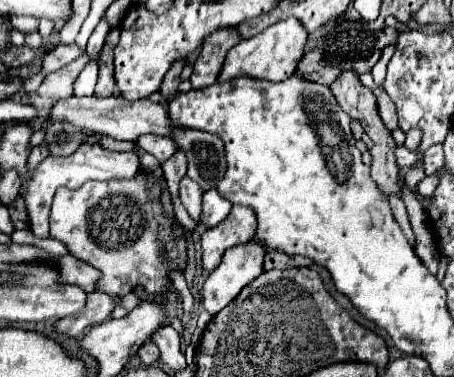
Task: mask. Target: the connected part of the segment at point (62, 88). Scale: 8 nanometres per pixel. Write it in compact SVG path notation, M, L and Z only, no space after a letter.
M82 55L82 57L74 59L72 63L68 63L60 71L54 71L54 73L46 75L42 85L38 87L38 91L30 93L30 103L40 111L40 115L34 121L30 121L34 131L40 129L42 123L46 121L46 113L50 109L50 103L72 95L72 83L80 75L80 71L86 67L88 61L90 61L88 55Z

